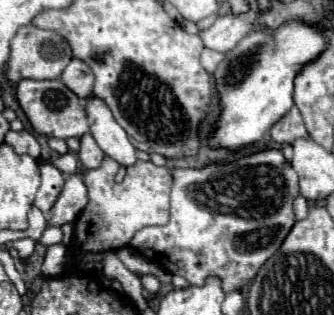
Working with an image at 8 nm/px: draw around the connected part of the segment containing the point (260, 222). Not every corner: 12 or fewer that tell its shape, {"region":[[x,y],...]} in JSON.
{"region":[[268,148],[172,168],[170,222],[128,248],[244,290],[296,222]]}

